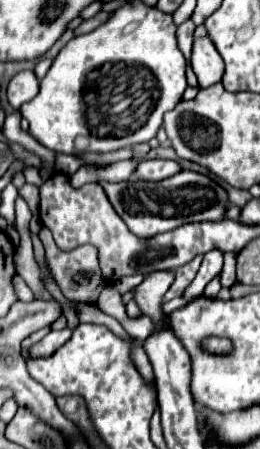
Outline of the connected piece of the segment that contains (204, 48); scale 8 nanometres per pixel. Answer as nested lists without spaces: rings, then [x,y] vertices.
[[[198,25],[194,29],[194,45],[192,45],[192,69],[198,77],[200,87],[208,87],[220,81],[224,73],[224,61],[220,53],[216,51],[208,29],[204,25]]]

